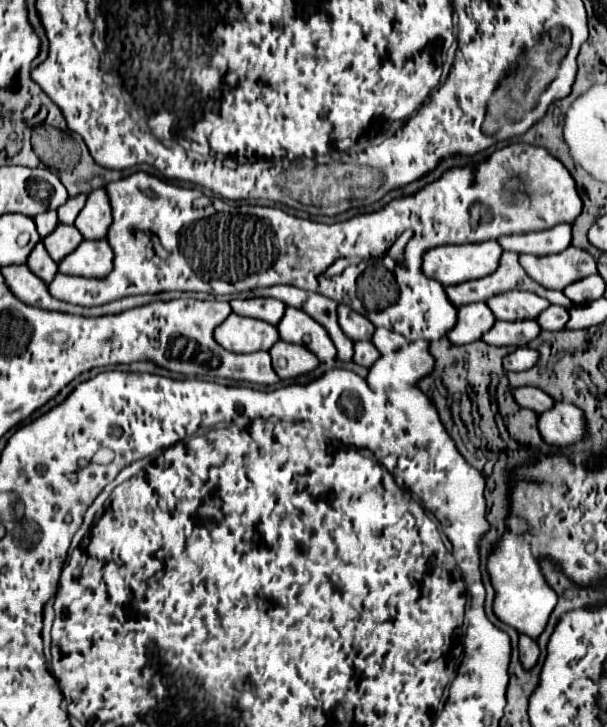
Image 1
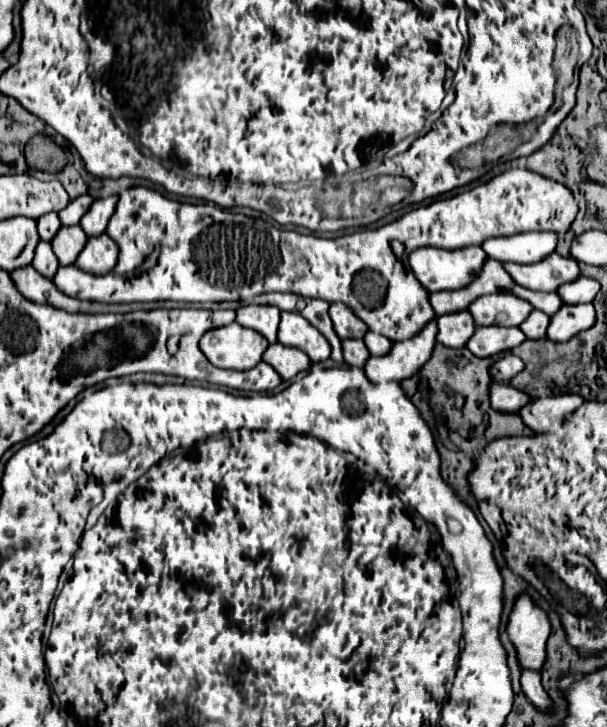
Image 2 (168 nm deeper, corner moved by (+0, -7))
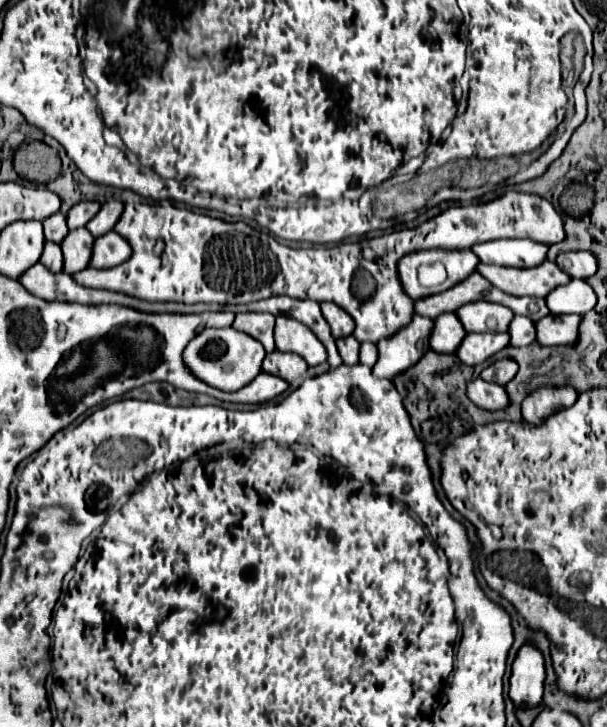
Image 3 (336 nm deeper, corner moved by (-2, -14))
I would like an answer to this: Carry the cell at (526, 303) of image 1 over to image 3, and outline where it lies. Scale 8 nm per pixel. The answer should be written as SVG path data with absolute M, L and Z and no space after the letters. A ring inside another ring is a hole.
M471 302L457 308L455 316L465 332L507 332L513 312L493 302Z

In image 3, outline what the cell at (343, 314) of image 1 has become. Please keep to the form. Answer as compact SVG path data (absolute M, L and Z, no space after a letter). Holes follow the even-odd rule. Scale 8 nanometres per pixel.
M321 302L321 312L323 312L323 318L329 322L331 334L335 338L343 338L343 336L349 336L353 332L353 328L355 328L353 318L343 308L339 308L337 304Z

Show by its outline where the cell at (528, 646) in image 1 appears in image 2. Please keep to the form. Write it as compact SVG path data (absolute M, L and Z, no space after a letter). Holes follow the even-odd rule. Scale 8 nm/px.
M521 669L521 689L527 695L527 699L541 711L549 711L551 701L547 693L541 687L541 673L533 669Z

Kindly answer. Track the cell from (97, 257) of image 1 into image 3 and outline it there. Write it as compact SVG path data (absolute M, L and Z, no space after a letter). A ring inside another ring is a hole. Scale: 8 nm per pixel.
M111 230L95 240L93 258L89 266L91 268L113 268L129 260L129 256L131 256L129 242L115 230Z

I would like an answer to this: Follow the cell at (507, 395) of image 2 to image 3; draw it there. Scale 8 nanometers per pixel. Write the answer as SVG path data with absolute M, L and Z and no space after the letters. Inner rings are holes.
M473 378L471 382L467 382L467 398L483 410L501 410L505 408L505 404L509 404L503 386L489 384L481 378Z

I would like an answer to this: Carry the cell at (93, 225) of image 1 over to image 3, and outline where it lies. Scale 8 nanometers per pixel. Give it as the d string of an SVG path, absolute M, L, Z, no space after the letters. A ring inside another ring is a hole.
M109 200L109 202L105 202L101 206L101 210L97 212L97 216L93 220L89 220L87 228L89 228L89 232L95 238L99 238L101 234L107 234L109 230L115 228L115 224L117 224L117 220L119 220L121 214L123 214L123 202Z

